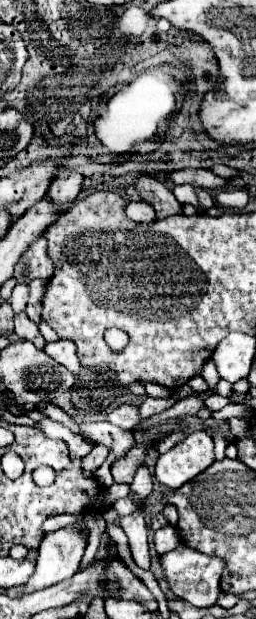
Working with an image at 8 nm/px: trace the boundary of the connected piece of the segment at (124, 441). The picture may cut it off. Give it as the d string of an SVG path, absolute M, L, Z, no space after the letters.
M77 421L81 431L93 439L95 443L103 443L107 449L109 449L109 457L95 472L95 477L98 479L99 485L104 488L110 487L114 481L111 474L110 466L121 457L127 455L127 451L131 447L135 447L135 439L133 439L133 433L127 431L127 429L121 429L121 427L115 427L113 423L107 423L107 421L101 421L101 423L95 423L95 421Z

